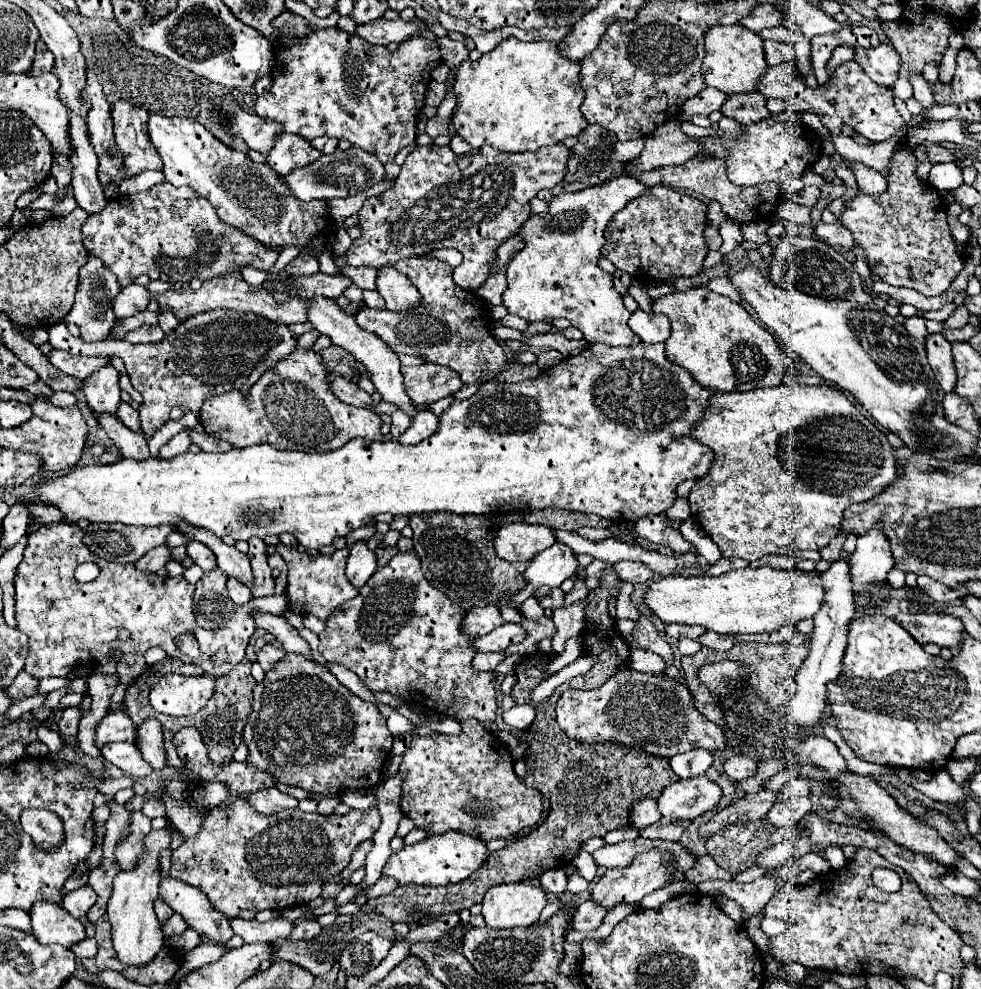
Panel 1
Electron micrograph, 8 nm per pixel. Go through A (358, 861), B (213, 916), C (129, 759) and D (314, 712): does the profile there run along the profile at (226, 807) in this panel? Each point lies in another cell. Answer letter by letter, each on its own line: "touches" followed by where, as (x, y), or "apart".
A: touches (352, 854)
B: touches (203, 893)
C: apart
D: touches (263, 770)

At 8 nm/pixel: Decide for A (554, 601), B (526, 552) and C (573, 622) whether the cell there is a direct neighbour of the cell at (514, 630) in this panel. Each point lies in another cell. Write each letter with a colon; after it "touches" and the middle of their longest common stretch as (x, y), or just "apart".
A: apart
B: apart
C: apart

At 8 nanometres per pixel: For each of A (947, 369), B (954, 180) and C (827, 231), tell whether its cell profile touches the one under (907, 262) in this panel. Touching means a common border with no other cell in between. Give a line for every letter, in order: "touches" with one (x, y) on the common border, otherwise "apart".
A: apart
B: touches (932, 186)
C: touches (848, 230)

